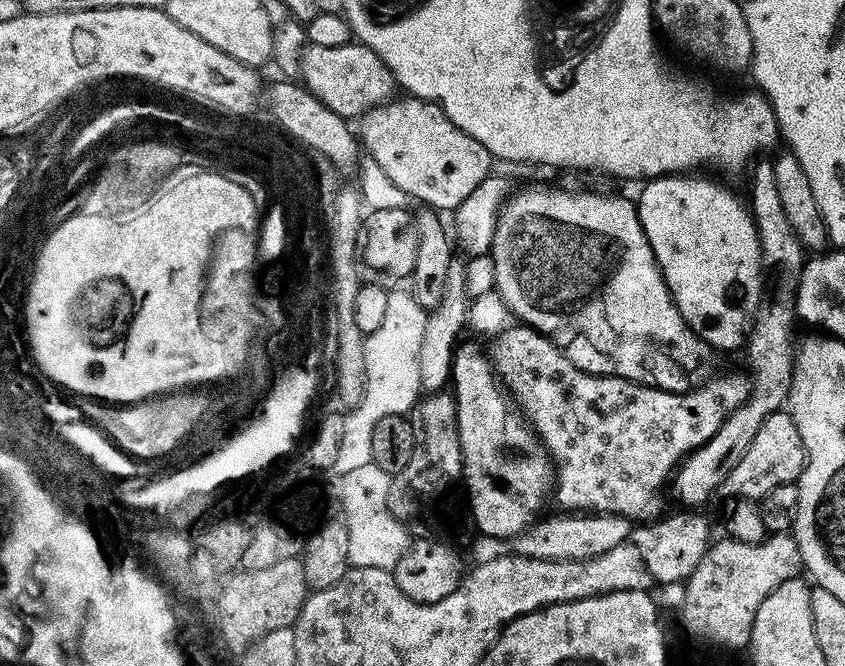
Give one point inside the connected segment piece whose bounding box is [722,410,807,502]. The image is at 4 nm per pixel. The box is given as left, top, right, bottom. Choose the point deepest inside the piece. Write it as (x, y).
(776, 457)

